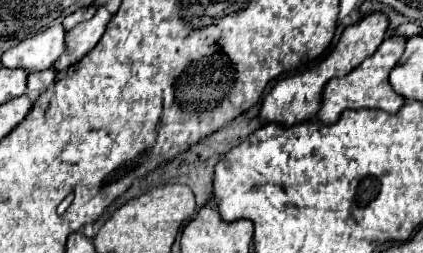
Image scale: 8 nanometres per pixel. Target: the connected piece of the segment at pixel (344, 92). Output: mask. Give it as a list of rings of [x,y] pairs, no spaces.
[[[391,35],[387,37],[381,47],[377,49],[377,53],[369,59],[365,59],[359,67],[355,67],[355,71],[351,71],[351,75],[345,75],[345,77],[339,77],[339,79],[331,79],[325,87],[325,97],[323,97],[323,105],[319,109],[319,121],[331,125],[335,123],[345,111],[353,109],[381,109],[385,113],[391,113],[395,115],[403,105],[405,105],[405,97],[399,95],[391,83],[389,83],[389,73],[391,69],[397,65],[399,57],[403,55],[405,51],[405,43],[407,43],[407,37],[403,35]]]

